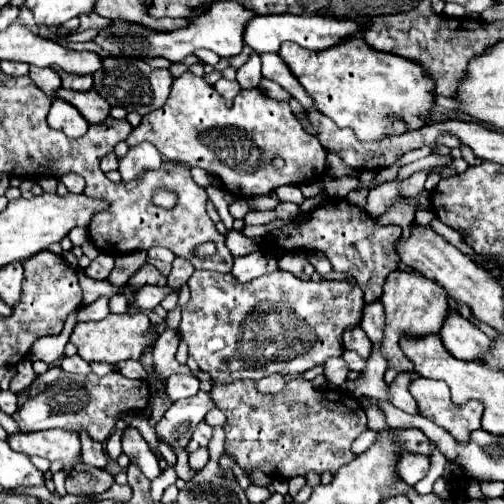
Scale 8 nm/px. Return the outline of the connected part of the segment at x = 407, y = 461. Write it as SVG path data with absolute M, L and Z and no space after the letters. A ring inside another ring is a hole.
M409 452L409 454L403 454L401 456L399 466L397 466L397 472L399 472L399 476L401 476L403 482L407 482L407 484L413 486L421 478L425 478L425 474L429 472L429 464L431 464L429 456Z

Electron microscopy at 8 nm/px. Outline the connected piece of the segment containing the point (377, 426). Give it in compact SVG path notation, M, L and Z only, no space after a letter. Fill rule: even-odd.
M371 406L371 408L367 408L365 412L367 412L367 418L369 418L369 424L367 424L367 426L369 426L373 432L383 432L383 430L389 428L387 422L385 422L385 414L381 412L379 406Z

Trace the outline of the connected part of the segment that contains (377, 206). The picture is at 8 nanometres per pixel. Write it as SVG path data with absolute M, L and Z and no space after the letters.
M391 180L387 184L381 184L379 188L369 190L369 198L367 198L365 210L371 214L371 218L379 218L393 204L395 196L399 194L397 186L399 186L399 182Z

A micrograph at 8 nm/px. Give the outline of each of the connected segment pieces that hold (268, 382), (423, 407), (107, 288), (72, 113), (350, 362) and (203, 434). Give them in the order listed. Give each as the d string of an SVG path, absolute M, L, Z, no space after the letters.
M277 374L277 376L265 376L263 380L257 380L255 388L263 394L275 394L275 392L281 392L285 388L285 384L287 384L285 376Z
M417 378L411 382L409 390L417 400L419 414L445 428L461 444L469 440L469 434L473 430L481 428L483 404L479 404L477 400L471 400L463 406L453 404L447 384L439 380Z
M75 270L75 272L77 272L77 278L79 278L79 282L81 282L81 288L83 288L83 298L85 298L83 304L95 302L97 296L107 296L107 298L111 298L113 294L123 294L128 301L131 302L131 300L133 300L132 293L129 291L129 288L125 288L125 286L113 286L113 284L107 282L107 280L91 280L91 278L85 274L85 270Z
M59 98L53 100L47 122L51 128L65 132L69 138L83 136L89 126L89 122L81 116L81 112L77 108L73 108L69 102L59 100Z
M345 350L343 352L343 360L347 362L347 368L349 370L355 370L355 372L361 372L365 368L365 360L357 356L357 352L351 352L351 350Z
M199 422L197 428L195 428L195 432L193 432L193 438L191 438L189 446L187 446L187 452L193 452L197 448L207 446L209 440L211 440L211 434L213 434L213 428L207 422Z

